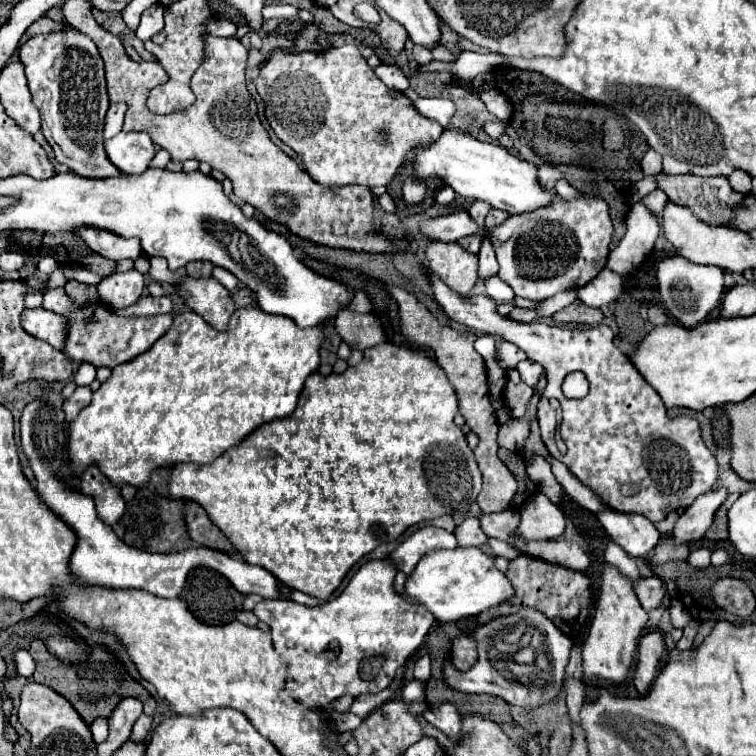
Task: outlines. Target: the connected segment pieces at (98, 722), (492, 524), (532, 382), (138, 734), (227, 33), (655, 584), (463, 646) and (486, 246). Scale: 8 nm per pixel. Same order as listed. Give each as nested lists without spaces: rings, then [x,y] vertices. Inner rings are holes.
[[[103,717],[95,719],[95,723],[91,725],[91,733],[97,743],[103,743],[107,739],[107,719],[103,719]]]
[[[517,509],[481,515],[479,519],[481,519],[481,529],[485,531],[487,537],[493,537],[493,539],[499,539],[505,543],[509,543],[509,539],[519,539],[519,533],[517,533],[519,511]]]
[[[525,359],[525,361],[521,361],[521,363],[517,365],[517,371],[519,371],[521,379],[523,379],[529,387],[535,387],[537,381],[539,381],[539,377],[541,377],[541,373],[543,373],[543,367],[541,367],[539,363],[535,363],[535,361]]]
[[[141,715],[139,719],[137,719],[137,723],[135,723],[135,727],[133,727],[133,737],[131,739],[145,739],[147,735],[149,735],[149,731],[151,731],[151,723],[153,723],[153,717],[151,715]]]
[[[209,21],[207,23],[207,31],[209,31],[209,35],[219,35],[219,37],[233,37],[235,35],[235,31],[237,31],[237,27],[233,25],[233,23],[229,23],[229,21]]]
[[[647,577],[647,579],[637,581],[635,593],[637,593],[643,609],[651,611],[651,609],[657,609],[661,605],[661,601],[665,597],[665,585],[659,577]]]
[[[453,639],[451,647],[451,665],[457,671],[467,671],[477,661],[475,639]]]
[[[485,239],[485,241],[483,241],[481,251],[477,253],[477,257],[479,257],[479,277],[481,277],[483,281],[487,281],[489,277],[497,275],[499,265],[497,265],[495,251],[493,251],[493,247],[491,247],[491,241],[489,241],[489,239]]]

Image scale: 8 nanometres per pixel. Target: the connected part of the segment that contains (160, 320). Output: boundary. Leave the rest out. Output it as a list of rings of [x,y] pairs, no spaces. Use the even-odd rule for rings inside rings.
[[[63,287],[47,289],[43,293],[43,307],[59,313],[67,323],[67,345],[65,353],[79,363],[93,363],[95,367],[115,367],[133,357],[145,353],[173,323],[173,315],[155,315],[147,319],[135,317],[119,317],[111,313],[101,303],[91,303],[83,309],[73,309],[73,301],[65,295]]]

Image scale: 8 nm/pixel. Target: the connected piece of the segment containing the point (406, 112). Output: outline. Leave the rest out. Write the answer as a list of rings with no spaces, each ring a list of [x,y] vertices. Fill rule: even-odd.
[[[343,45],[341,49],[325,53],[305,51],[293,55],[273,51],[269,61],[261,67],[257,91],[265,101],[265,117],[275,135],[299,155],[305,171],[323,187],[389,185],[411,147],[437,141],[443,133],[443,127],[437,121],[421,117],[403,93],[389,89],[381,79],[377,79],[355,45]],[[383,133],[387,139],[381,139]]]

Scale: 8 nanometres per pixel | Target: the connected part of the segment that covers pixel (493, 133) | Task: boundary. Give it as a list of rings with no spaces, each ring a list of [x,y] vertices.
[[[491,121],[491,123],[485,123],[483,127],[485,127],[487,135],[489,135],[493,141],[499,141],[499,137],[507,131],[507,123],[503,123],[503,121]]]

